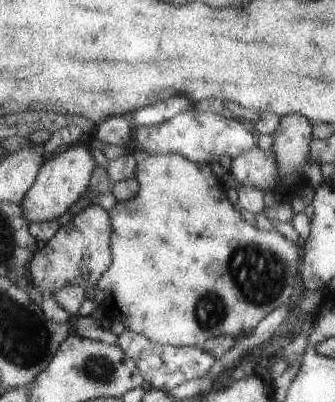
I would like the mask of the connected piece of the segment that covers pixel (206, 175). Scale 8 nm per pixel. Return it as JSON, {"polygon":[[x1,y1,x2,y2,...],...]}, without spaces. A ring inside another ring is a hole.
{"polygon":[[136,150,137,171,135,177,139,181,139,195,127,203,119,202,111,211,111,219,115,223,115,239,113,239,113,251,115,251,115,263,111,265,111,271,103,275,98,281,97,288,111,295,117,303,117,308,122,316,126,329,144,335,155,343,174,346,198,346,205,342,207,337,225,335,238,339,249,333,261,319,270,311,298,297,305,287,302,285,298,274,301,259,301,242,293,242,284,238,275,230,261,230,244,220,240,213,233,209,233,205,225,199,225,193,217,187,217,179,207,164,195,163,179,154,149,154,145,150]]}

